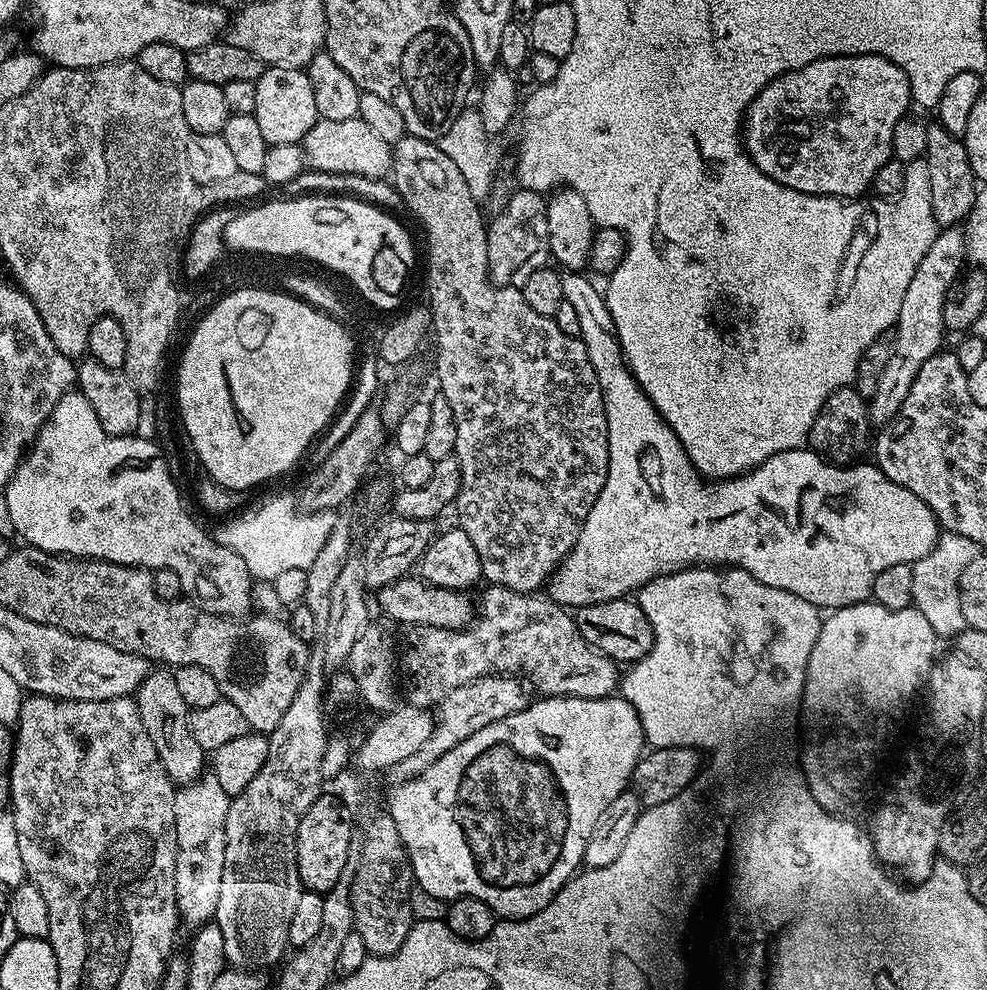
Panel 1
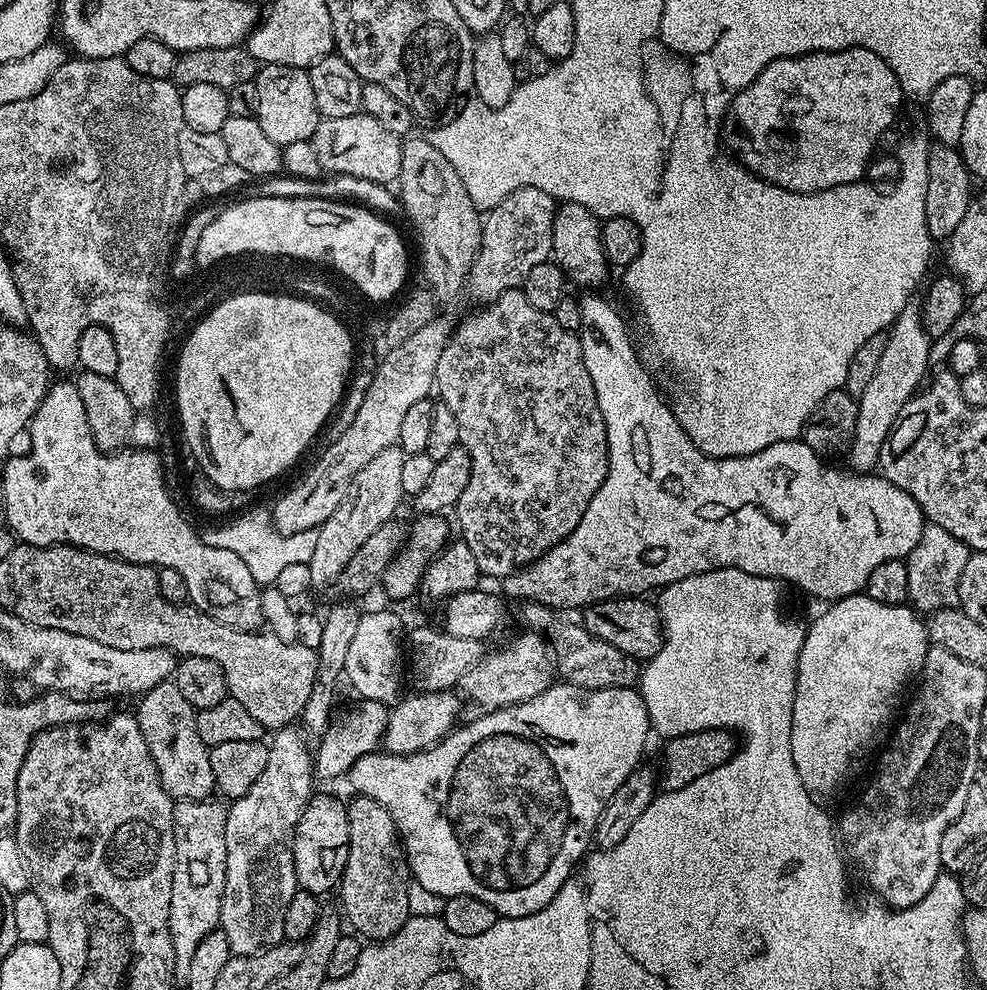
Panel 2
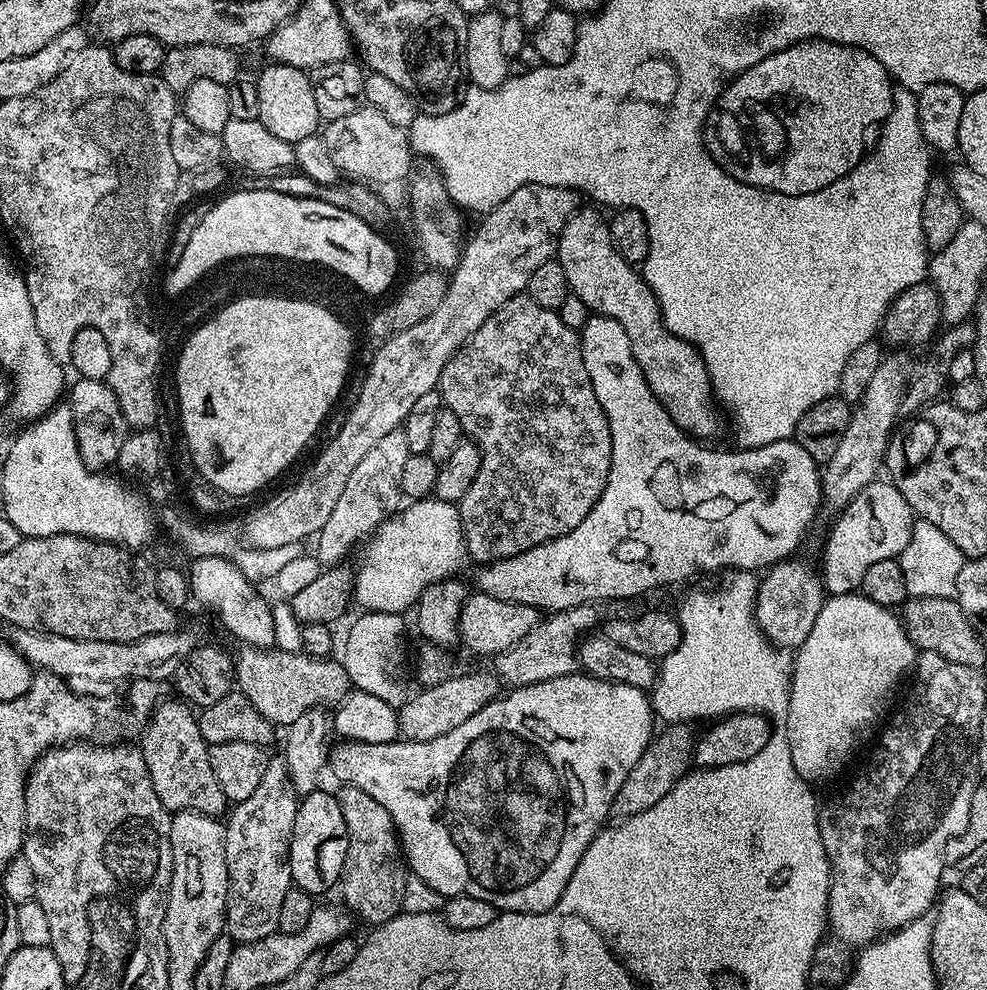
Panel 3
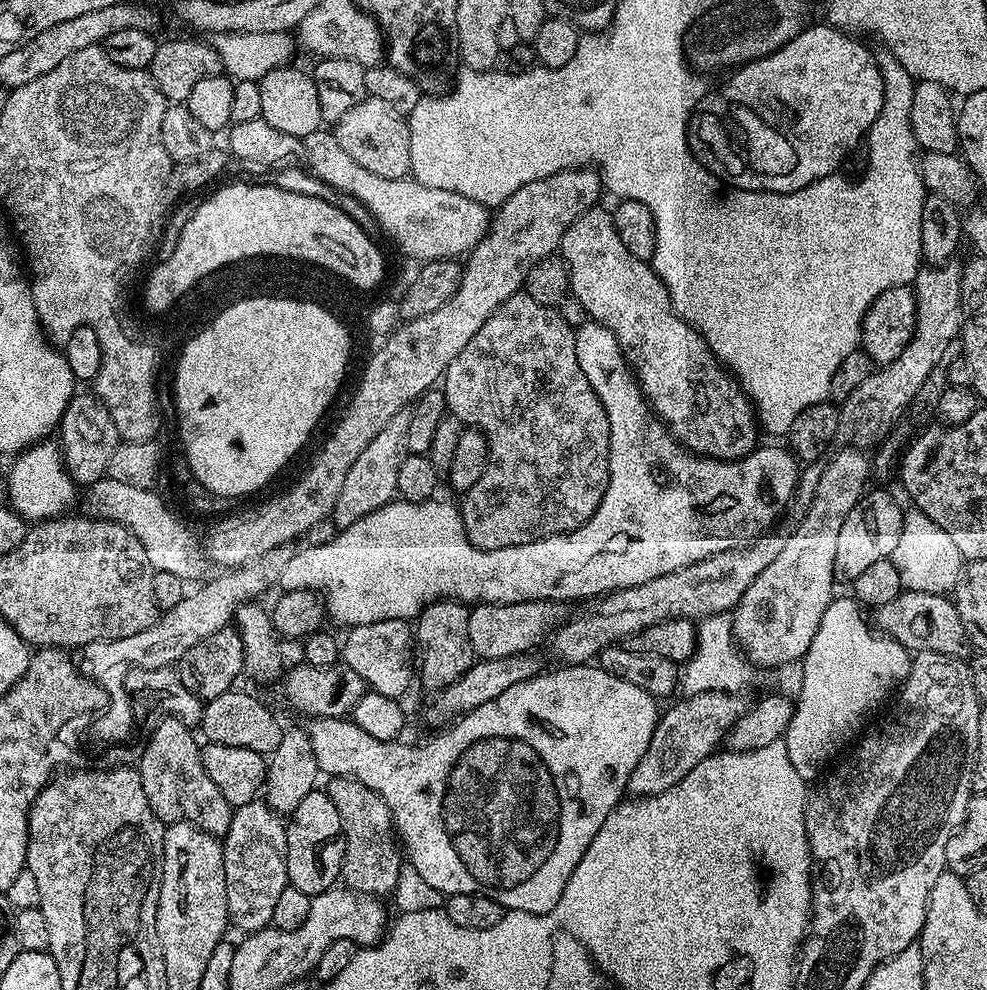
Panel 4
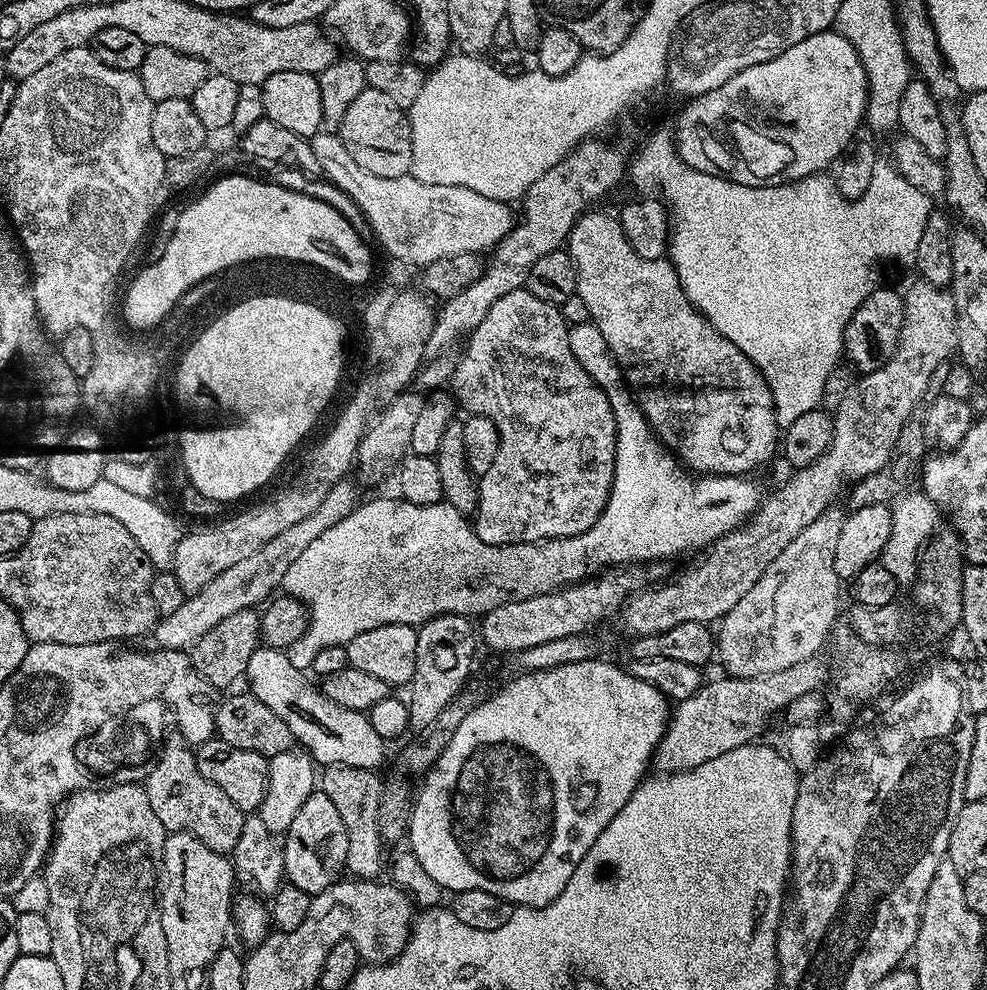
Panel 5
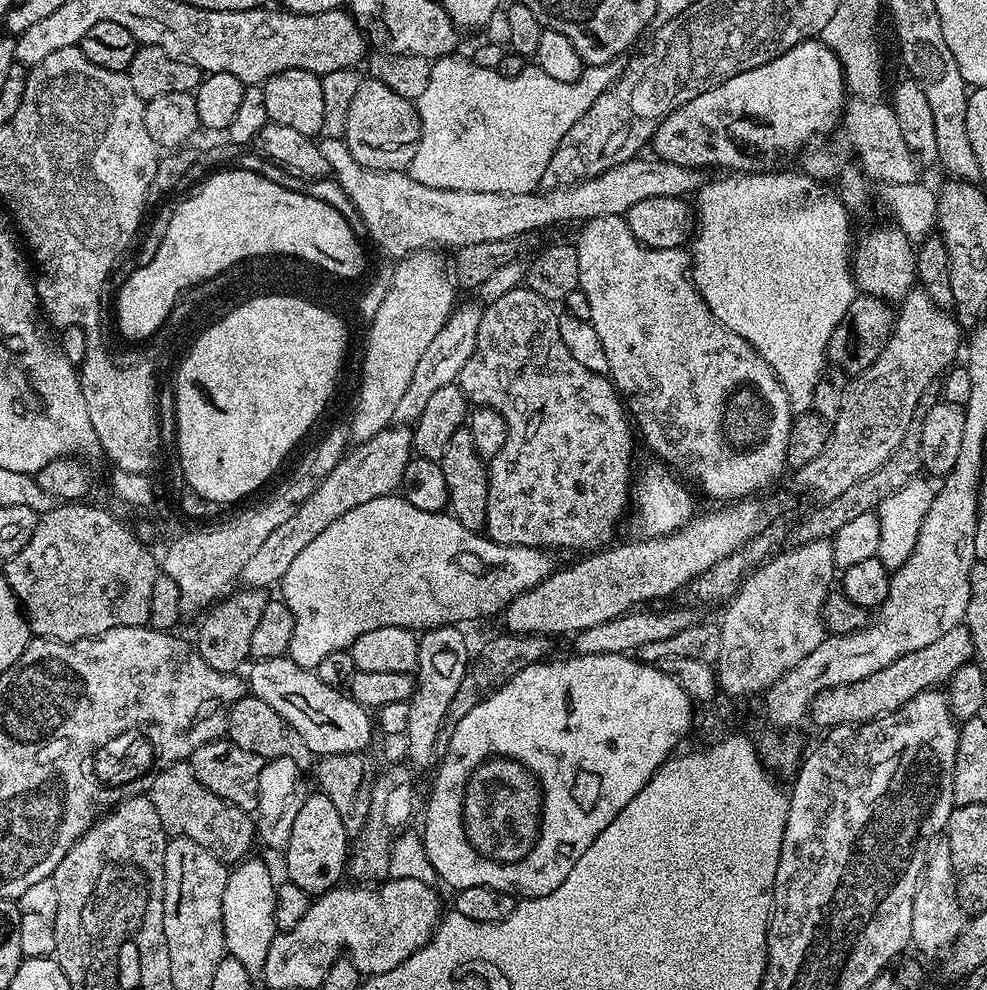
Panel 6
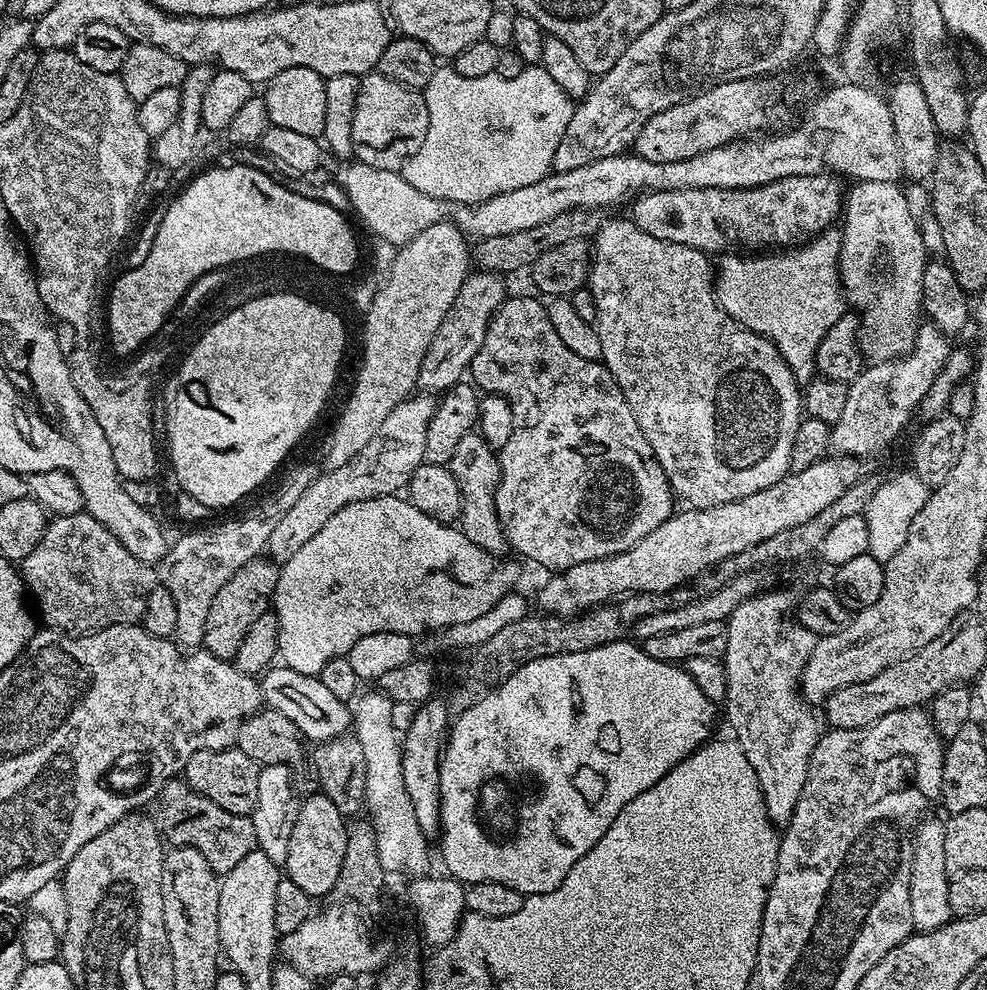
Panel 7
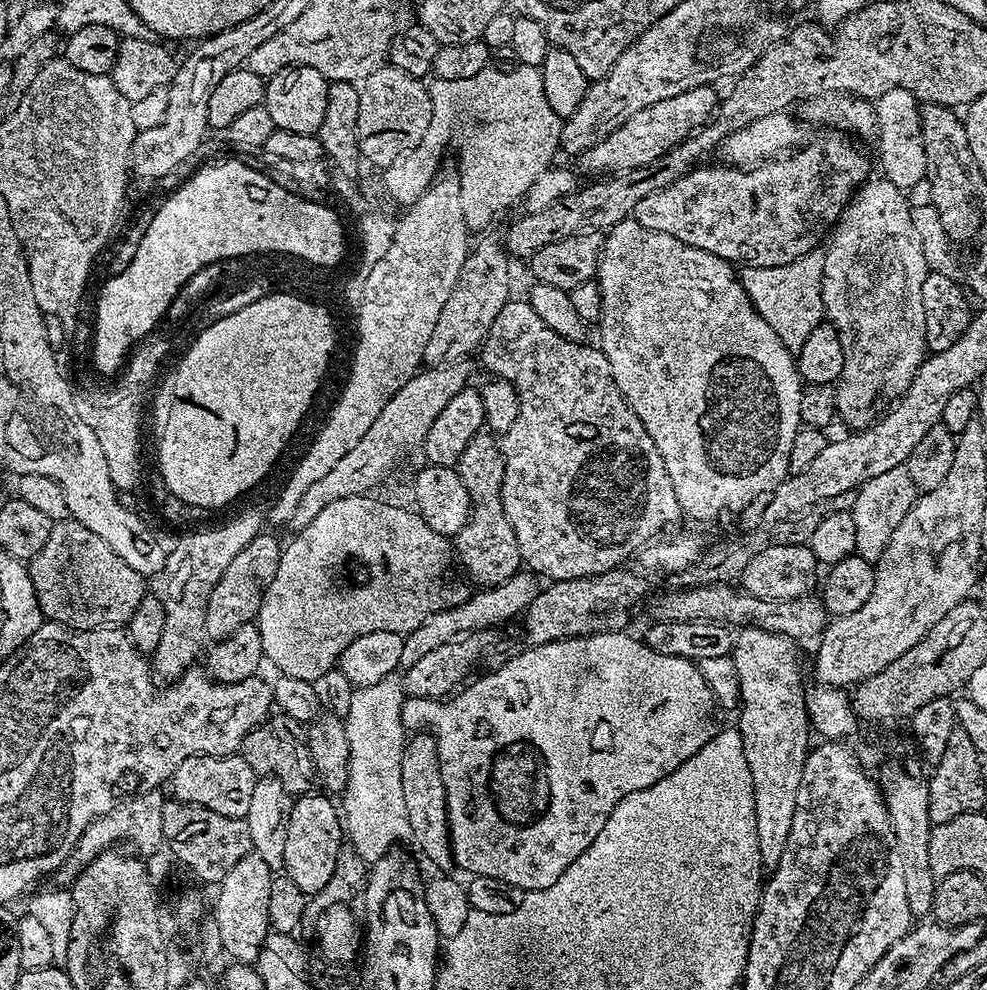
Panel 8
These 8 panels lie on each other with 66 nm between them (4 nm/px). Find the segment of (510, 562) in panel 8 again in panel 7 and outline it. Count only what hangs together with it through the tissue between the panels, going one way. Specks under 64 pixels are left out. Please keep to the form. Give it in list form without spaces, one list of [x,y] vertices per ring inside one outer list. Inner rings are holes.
[[[473,430],[465,434],[458,446],[454,446],[454,454],[450,454],[450,462],[446,466],[454,482],[458,482],[460,531],[466,534],[466,538],[470,538],[470,542],[484,548],[489,554],[503,553],[503,548],[507,549],[509,542],[496,513],[496,491],[500,481],[500,457],[497,449],[490,447],[479,431]]]

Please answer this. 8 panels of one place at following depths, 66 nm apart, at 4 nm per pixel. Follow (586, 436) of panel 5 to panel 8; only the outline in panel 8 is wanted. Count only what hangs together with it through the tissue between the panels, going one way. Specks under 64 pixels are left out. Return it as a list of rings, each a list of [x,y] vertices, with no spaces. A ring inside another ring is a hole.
[[[509,298],[506,306],[502,306],[498,318],[494,318],[494,326],[490,326],[488,337],[484,339],[482,353],[484,352],[484,364],[492,371],[493,377],[509,380],[516,388],[520,399],[518,419],[514,426],[503,433],[502,447],[504,449],[504,482],[502,492],[502,504],[506,510],[506,516],[510,518],[510,524],[514,526],[514,536],[518,538],[520,546],[520,559],[532,572],[541,577],[549,576],[549,581],[558,580],[586,580],[593,576],[600,576],[611,568],[619,568],[628,559],[635,557],[645,546],[653,543],[671,524],[682,520],[682,513],[678,506],[678,494],[674,494],[674,485],[670,483],[670,474],[666,474],[666,462],[662,462],[662,454],[658,454],[658,446],[650,434],[646,434],[646,426],[634,414],[632,407],[626,402],[626,398],[618,390],[618,386],[612,377],[610,362],[606,354],[596,346],[591,348],[591,343],[577,342],[567,336],[554,334],[542,318],[534,310],[534,306],[527,299]]]

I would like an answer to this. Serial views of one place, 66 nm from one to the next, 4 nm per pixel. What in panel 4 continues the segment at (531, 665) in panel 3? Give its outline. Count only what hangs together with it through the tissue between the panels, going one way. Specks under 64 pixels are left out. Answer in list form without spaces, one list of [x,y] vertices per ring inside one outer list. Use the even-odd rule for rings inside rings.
[[[768,536],[749,548],[737,546],[714,554],[697,564],[686,566],[682,570],[674,570],[664,574],[662,578],[652,578],[650,582],[642,582],[642,586],[618,588],[607,596],[599,597],[585,612],[576,617],[565,619],[551,633],[552,652],[561,665],[587,664],[599,657],[603,648],[612,644],[620,644],[638,635],[642,630],[667,620],[690,620],[699,622],[706,616],[723,616],[731,613],[740,603],[742,594],[750,590],[750,582],[778,558],[784,545],[784,536]]]

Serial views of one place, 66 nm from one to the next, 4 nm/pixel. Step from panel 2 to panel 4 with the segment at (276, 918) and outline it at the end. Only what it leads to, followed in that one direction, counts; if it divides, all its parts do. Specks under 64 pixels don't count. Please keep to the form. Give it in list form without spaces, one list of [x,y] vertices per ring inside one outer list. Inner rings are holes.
[[[263,799],[252,800],[246,806],[233,811],[230,830],[223,836],[222,843],[226,866],[226,902],[231,923],[235,927],[237,924],[244,934],[261,932],[271,925],[274,905],[278,903],[282,890],[289,887],[288,830],[285,817],[275,812]]]

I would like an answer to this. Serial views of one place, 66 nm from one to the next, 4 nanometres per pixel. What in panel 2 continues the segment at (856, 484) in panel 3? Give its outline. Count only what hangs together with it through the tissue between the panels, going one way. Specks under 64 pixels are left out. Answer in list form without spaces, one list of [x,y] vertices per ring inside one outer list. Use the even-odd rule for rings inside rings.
[[[910,302],[898,314],[892,327],[887,329],[886,350],[878,362],[866,390],[858,397],[858,426],[854,426],[854,438],[846,453],[847,467],[851,471],[868,474],[880,463],[880,447],[892,433],[892,427],[900,419],[906,402],[916,395],[922,381],[929,375],[928,355],[932,340],[924,326],[924,317],[919,303]]]

